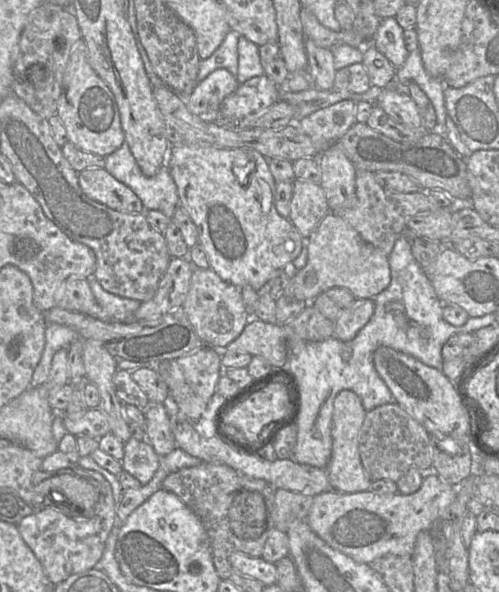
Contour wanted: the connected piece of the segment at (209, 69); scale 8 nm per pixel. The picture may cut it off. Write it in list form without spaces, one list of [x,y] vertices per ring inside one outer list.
[[[229,31],[213,54],[205,60],[201,60],[196,83],[201,82],[216,69],[226,69],[236,76],[238,70],[237,46],[240,37],[238,33]]]

